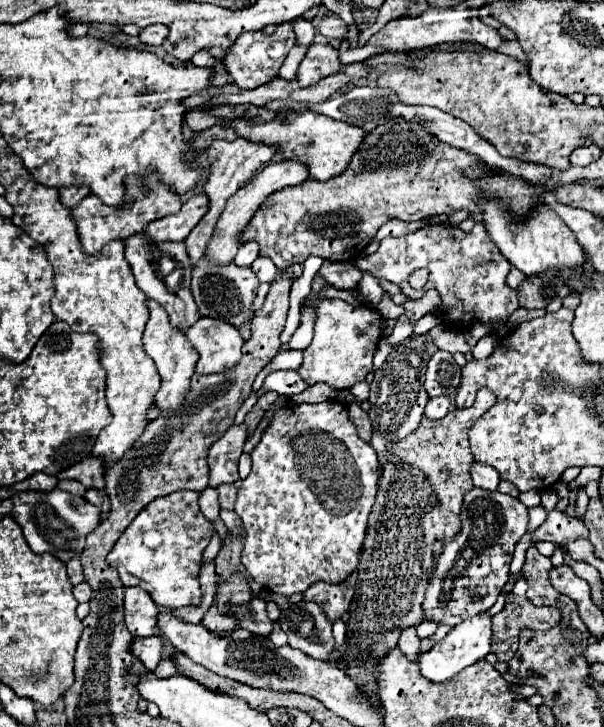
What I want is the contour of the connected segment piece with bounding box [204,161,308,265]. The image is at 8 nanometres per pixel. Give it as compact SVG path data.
M270 163L266 165L260 173L256 173L244 187L240 187L240 191L236 191L232 195L232 199L228 199L220 219L216 221L216 227L214 227L214 233L212 233L212 239L208 241L208 247L206 247L206 253L204 257L216 265L226 265L234 259L238 247L240 247L240 235L242 231L248 227L250 219L254 217L254 213L258 211L258 207L266 201L268 195L272 195L274 191L282 189L282 187L288 187L288 185L298 185L300 181L308 179L308 169L302 165L302 163Z

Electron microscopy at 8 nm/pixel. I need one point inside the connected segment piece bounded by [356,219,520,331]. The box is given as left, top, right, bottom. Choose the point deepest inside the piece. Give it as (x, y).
(468, 271)

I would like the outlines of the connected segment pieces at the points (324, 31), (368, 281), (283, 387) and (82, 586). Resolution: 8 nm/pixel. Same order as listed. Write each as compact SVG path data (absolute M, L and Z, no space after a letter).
M326 15L322 19L316 19L316 31L326 39L344 39L348 27L338 15Z
M363 272L362 278L358 283L358 289L361 293L363 301L369 303L372 308L376 308L377 304L381 300L384 290L379 285L377 279L375 279L369 272Z
M274 371L264 379L264 385L256 394L261 397L266 391L276 391L282 397L292 397L296 393L302 393L308 385L304 379L300 379L298 371Z
M86 581L74 585L74 591L72 591L72 593L74 593L74 597L76 597L78 603L82 603L82 601L90 601L90 597L92 597L92 589L90 589L90 585L88 585Z

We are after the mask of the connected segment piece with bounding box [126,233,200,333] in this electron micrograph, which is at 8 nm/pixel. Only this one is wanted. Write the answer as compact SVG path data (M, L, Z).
M142 233L132 235L132 239L126 239L126 261L132 267L136 285L144 291L148 299L162 303L162 307L166 309L170 317L172 327L184 333L188 327L192 327L200 319L200 313L196 311L196 303L190 293L192 265L182 241L180 243L148 243Z

